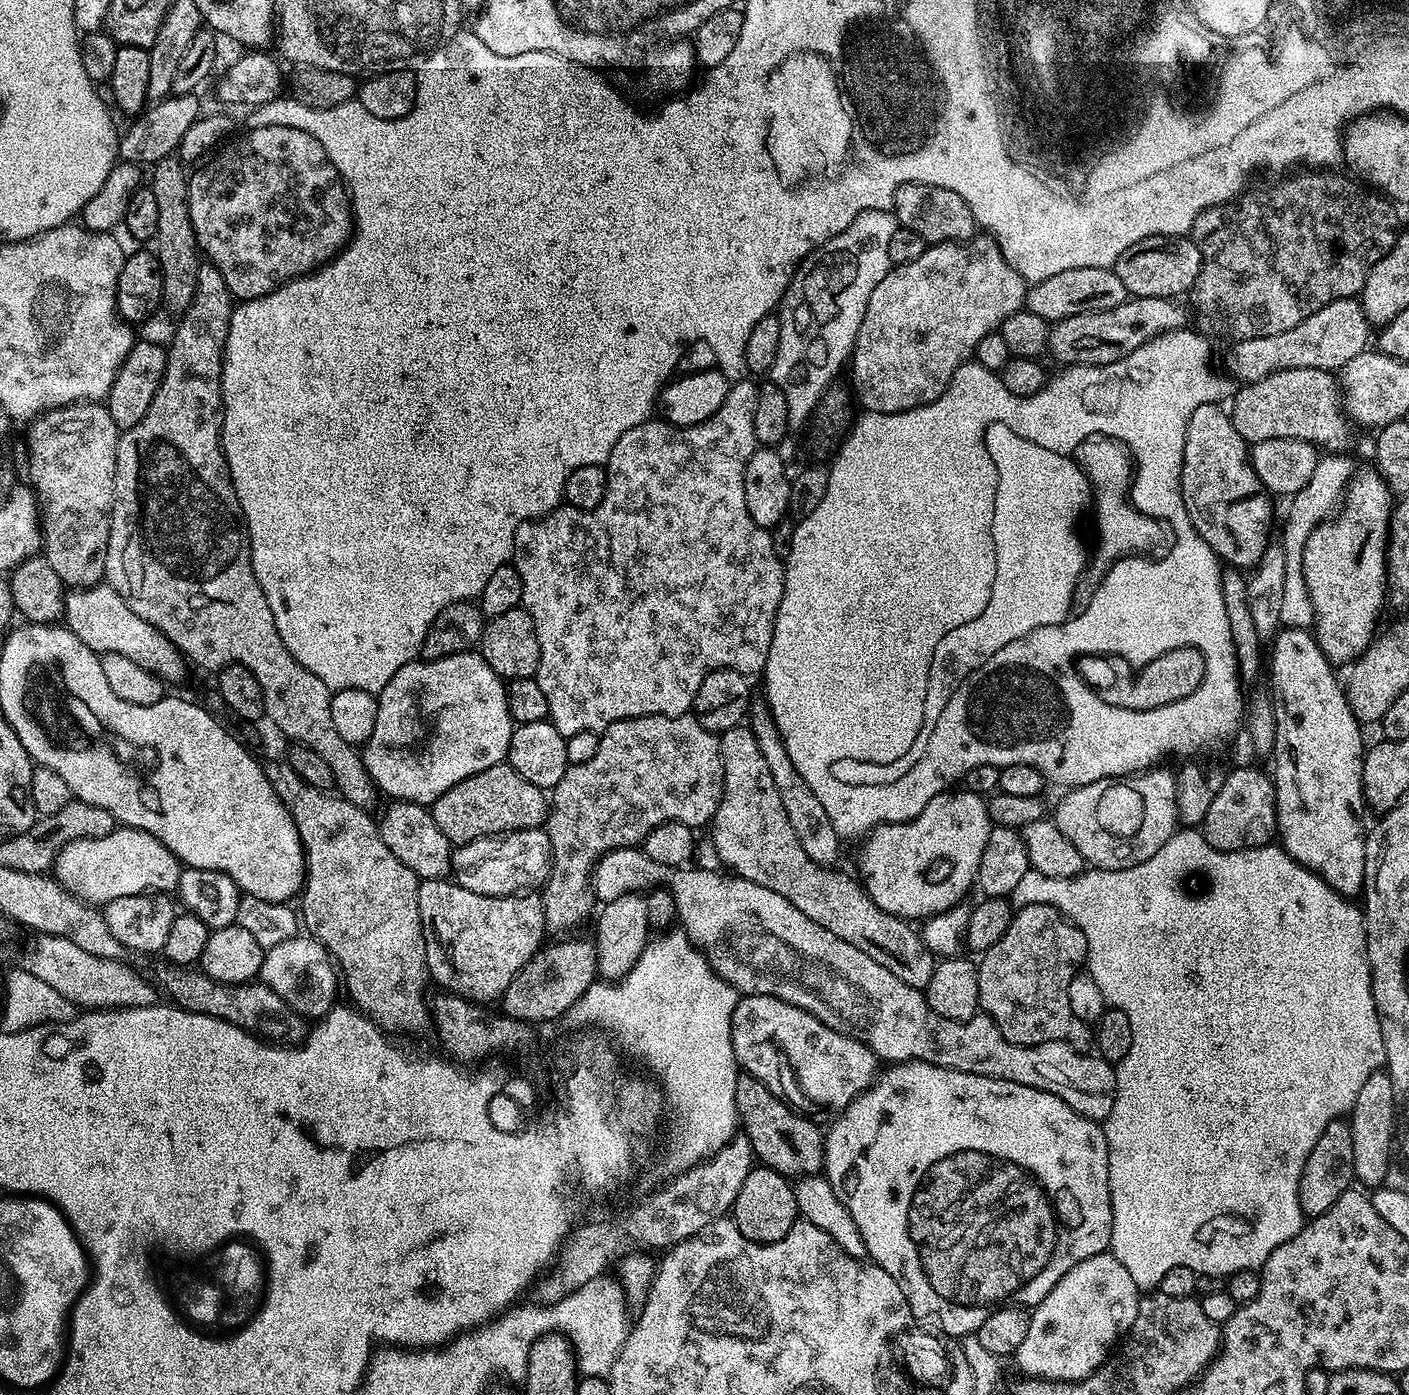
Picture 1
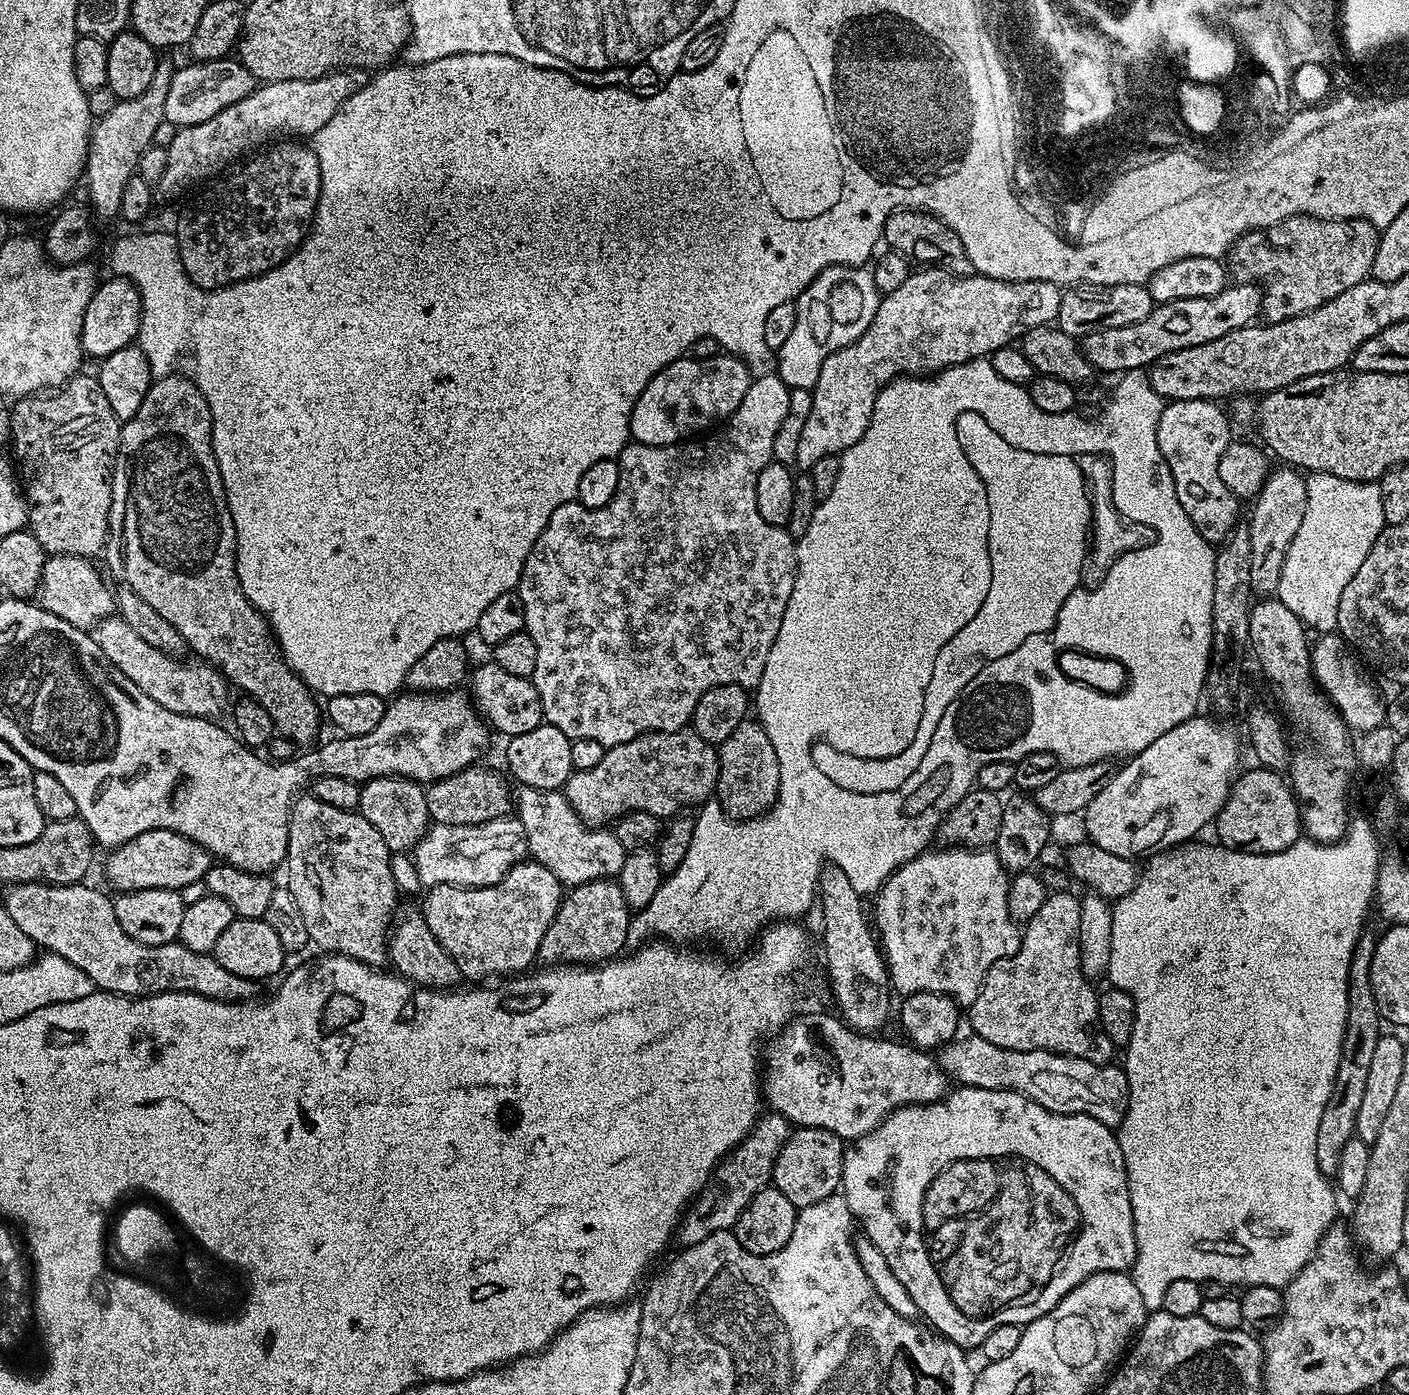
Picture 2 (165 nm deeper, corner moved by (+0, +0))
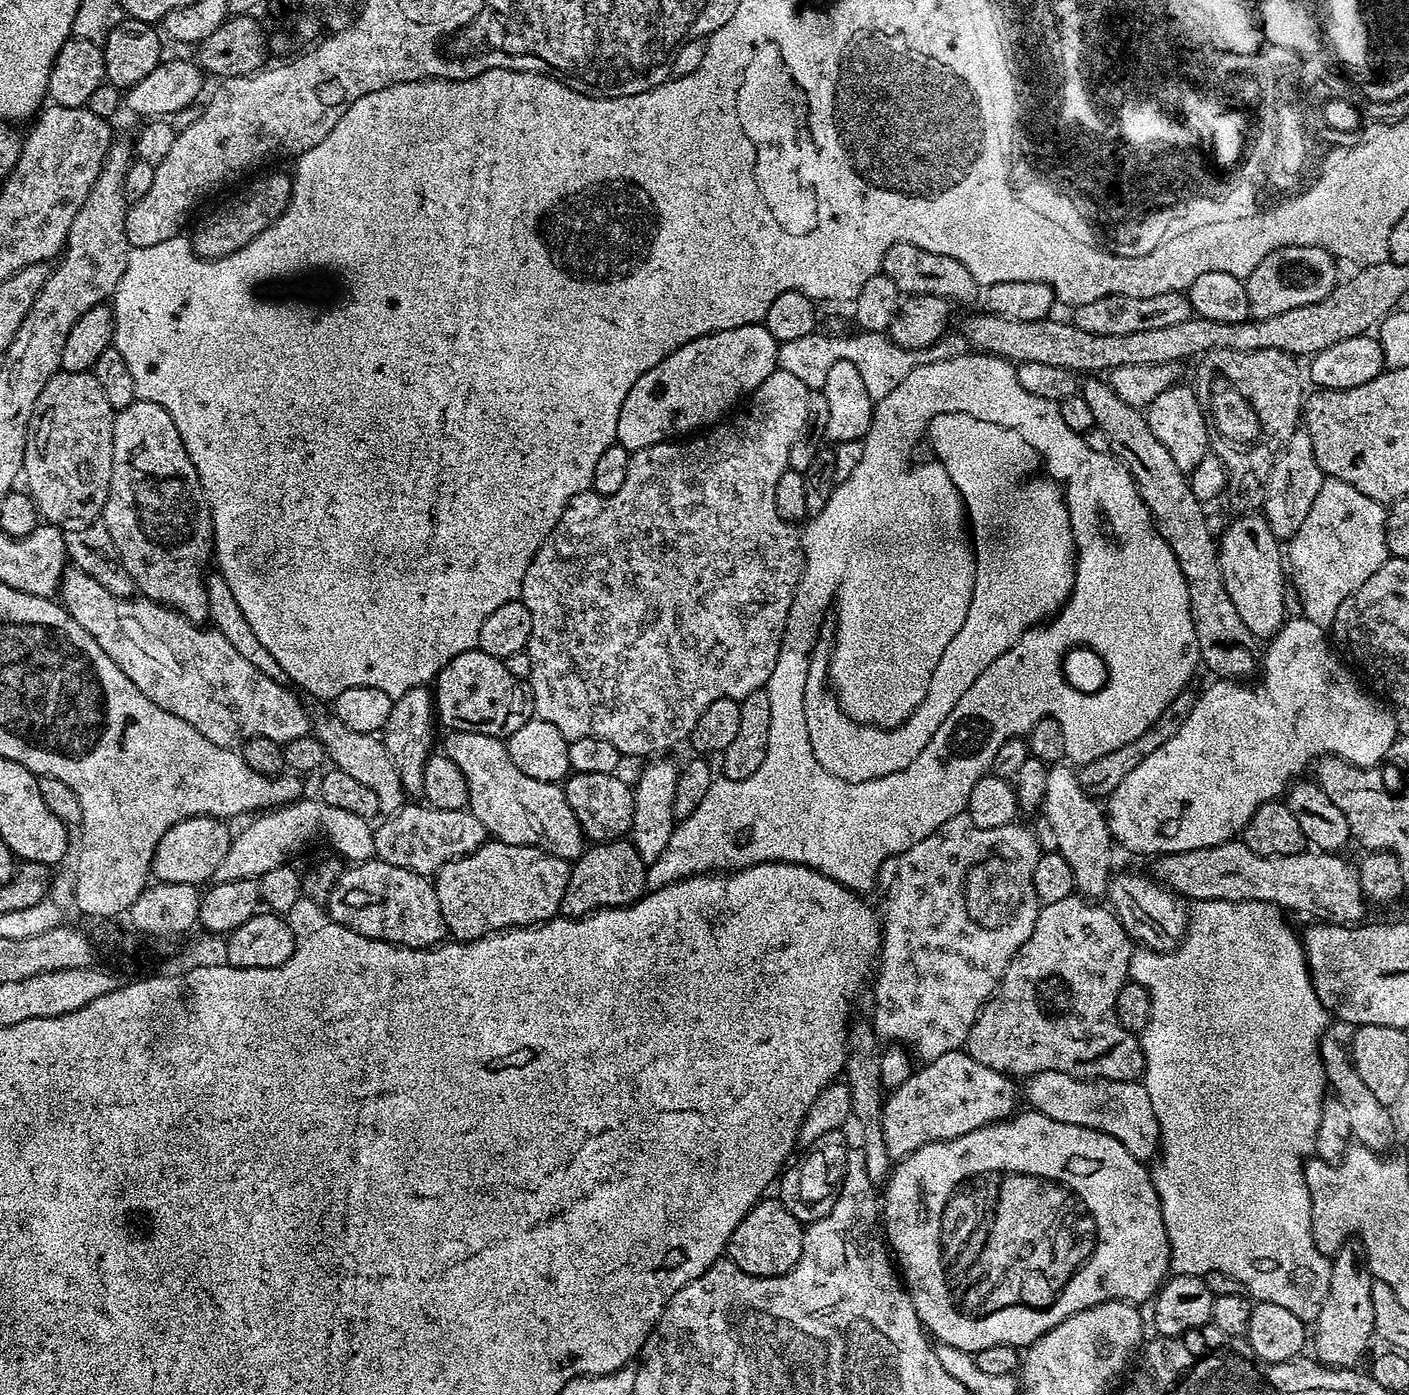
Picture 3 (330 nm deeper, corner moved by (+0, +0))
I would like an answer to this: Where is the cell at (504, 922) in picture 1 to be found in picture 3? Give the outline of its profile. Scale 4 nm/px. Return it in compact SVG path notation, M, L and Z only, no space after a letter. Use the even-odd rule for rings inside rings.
M489 839L478 850L446 862L434 883L448 936L460 942L481 940L509 928L531 928L559 913L568 885L569 861L532 844L507 844Z

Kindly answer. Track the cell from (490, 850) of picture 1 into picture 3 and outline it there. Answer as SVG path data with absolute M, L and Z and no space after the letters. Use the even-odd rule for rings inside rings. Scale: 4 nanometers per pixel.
M420 802L405 803L403 808L381 819L374 831L375 859L429 878L435 877L446 862L478 850L489 839L488 831L472 812L464 808L438 810Z

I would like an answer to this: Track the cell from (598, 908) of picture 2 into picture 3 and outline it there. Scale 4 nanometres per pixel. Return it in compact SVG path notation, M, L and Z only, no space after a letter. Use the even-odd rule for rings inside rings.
M631 839L602 840L585 847L568 869L566 894L562 894L559 915L564 918L591 916L602 908L624 908L639 900L648 888L648 869Z

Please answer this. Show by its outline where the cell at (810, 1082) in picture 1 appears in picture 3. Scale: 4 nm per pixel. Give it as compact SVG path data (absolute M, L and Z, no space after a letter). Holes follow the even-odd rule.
M957 1050L955 1052L947 1052L942 1054L942 1058L934 1058L927 1061L923 1066L917 1067L912 1075L906 1078L905 1081L887 1093L884 1109L880 1115L882 1122L882 1138L886 1138L886 1150L892 1156L893 1161L903 1160L905 1156L909 1156L914 1150L918 1150L922 1146L926 1146L930 1142L938 1142L939 1140L953 1140L962 1134L970 1134L974 1130L984 1127L985 1124L994 1124L998 1120L1005 1120L1017 1111L1016 1096L1018 1100L1018 1088L1014 1085L1013 1077L999 1072L998 1070L990 1070L990 1066L982 1066L982 1062L974 1062L974 1058L968 1056L967 1051Z

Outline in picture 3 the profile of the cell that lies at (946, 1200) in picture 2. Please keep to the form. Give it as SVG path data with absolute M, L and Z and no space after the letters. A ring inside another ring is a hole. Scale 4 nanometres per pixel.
M1035 1110L1017 1111L1005 1120L985 1124L953 1140L930 1142L903 1160L895 1161L882 1188L882 1232L921 1324L939 1343L958 1346L973 1354L986 1350L986 1346L1033 1344L1039 1336L1058 1326L1058 1322L1070 1318L1070 1314L1078 1314L1078 1310L1098 1306L1107 1300L1151 1301L1170 1272L1168 1235L1160 1209L1160 1196L1154 1190L1149 1169L1136 1160L1118 1138L1110 1138L1110 1134L1086 1126L1051 1120Z

